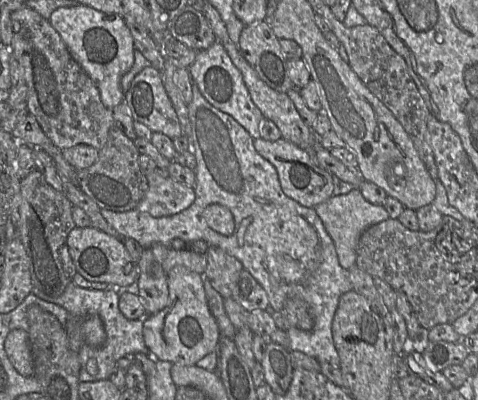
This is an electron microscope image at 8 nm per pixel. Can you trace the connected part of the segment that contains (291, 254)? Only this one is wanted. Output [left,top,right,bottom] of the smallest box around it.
[101,85,352,368]

